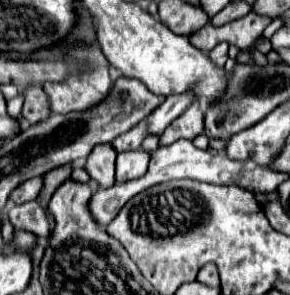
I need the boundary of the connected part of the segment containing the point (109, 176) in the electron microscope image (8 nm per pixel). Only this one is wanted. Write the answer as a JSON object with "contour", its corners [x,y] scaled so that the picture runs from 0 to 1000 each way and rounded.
{"contour":[[[345,488],[324,495],[290,569],[303,576],[310,603],[324,603],[352,637],[372,637],[393,624],[393,542],[400,508],[386,508],[379,488]]]}

